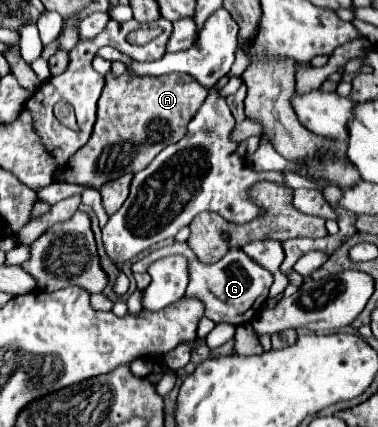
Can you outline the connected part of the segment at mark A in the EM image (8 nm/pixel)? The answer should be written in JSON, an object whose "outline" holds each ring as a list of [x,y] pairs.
{"outline":[[[125,68],[121,76],[105,74],[105,86],[97,103],[97,122],[89,142],[67,164],[65,182],[101,186],[125,172],[143,170],[165,146],[179,142],[189,120],[205,102],[207,88],[193,76],[171,72],[163,76],[135,76]]]}

